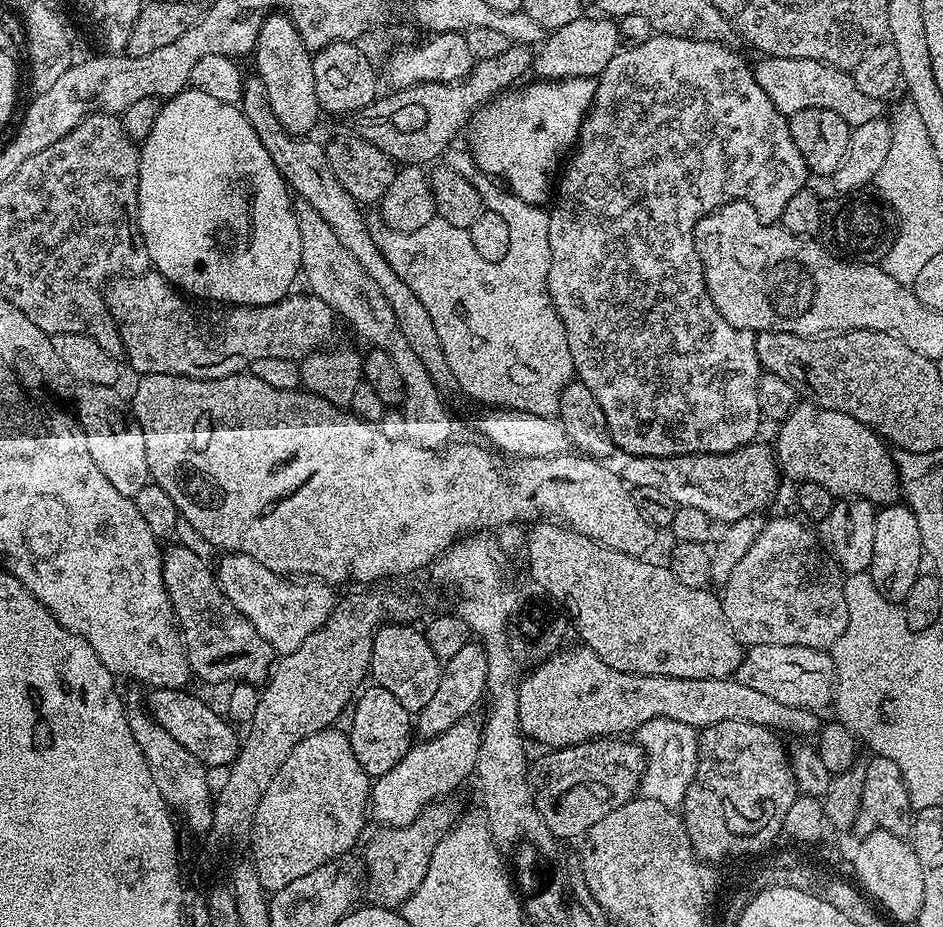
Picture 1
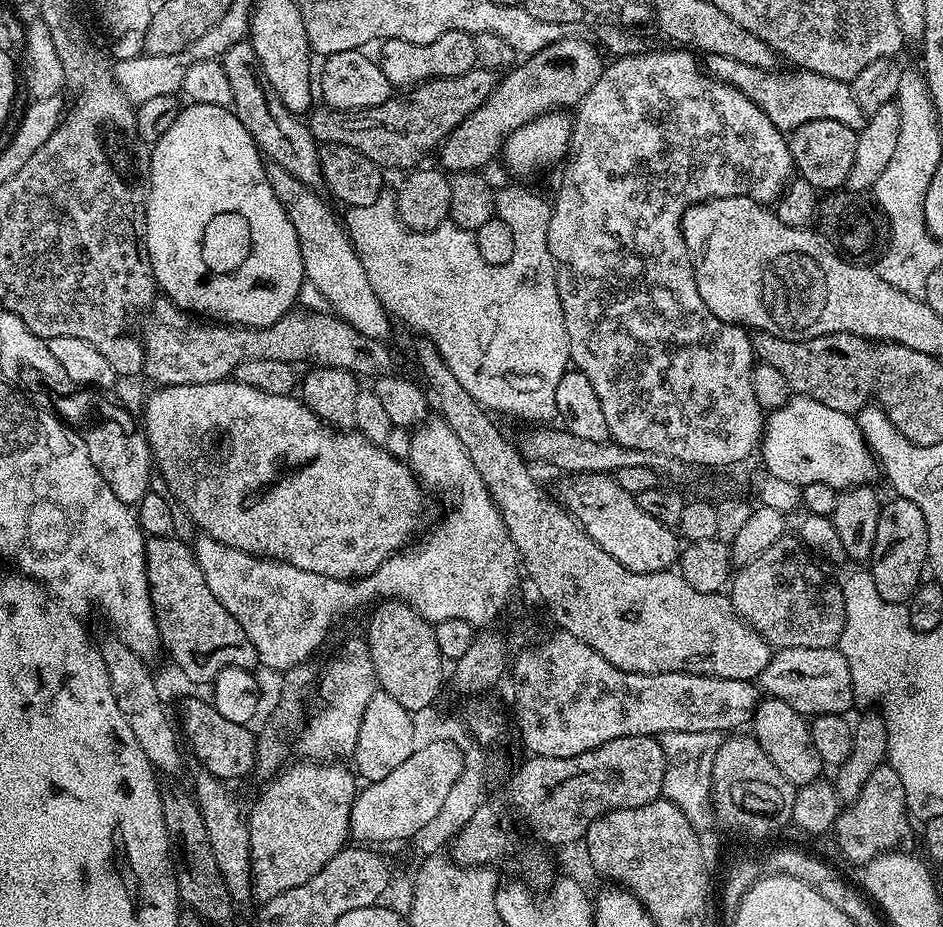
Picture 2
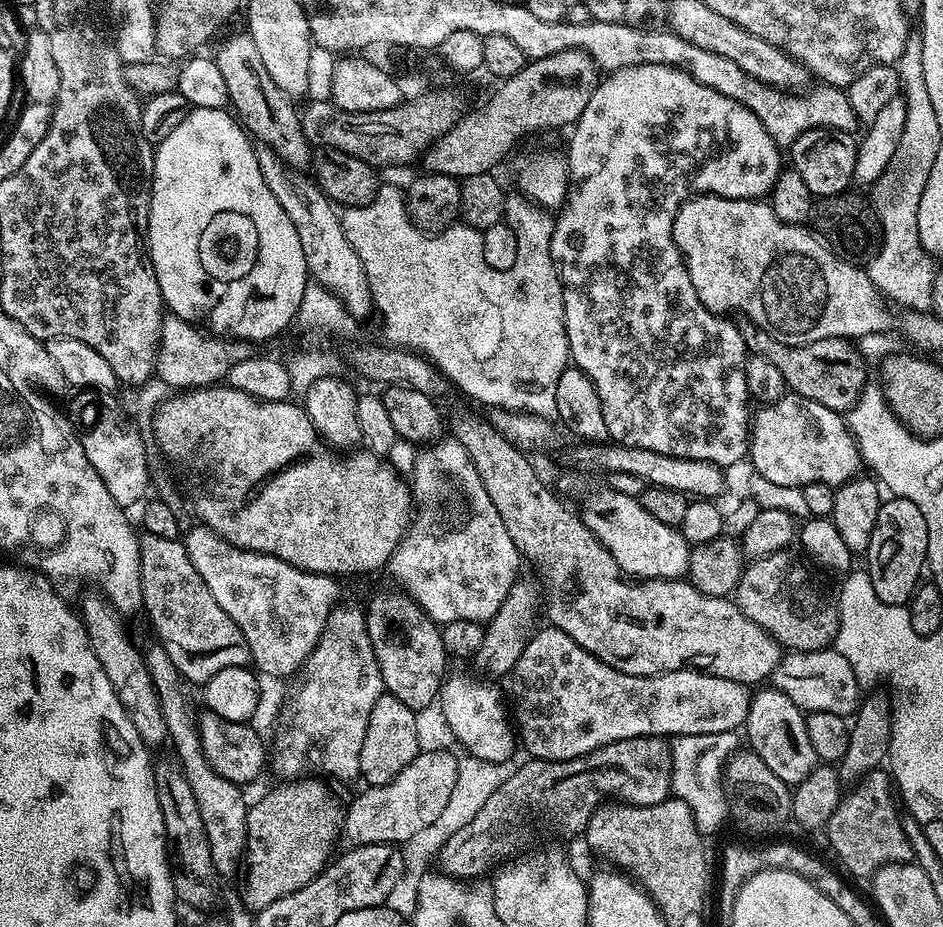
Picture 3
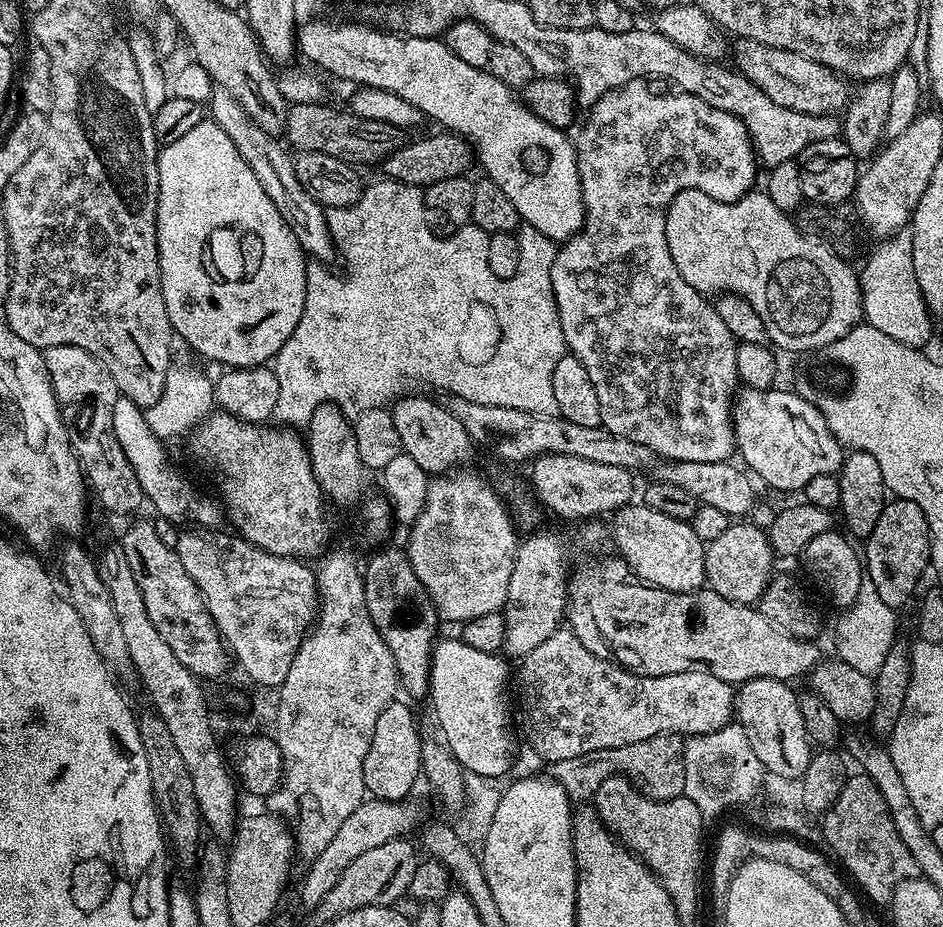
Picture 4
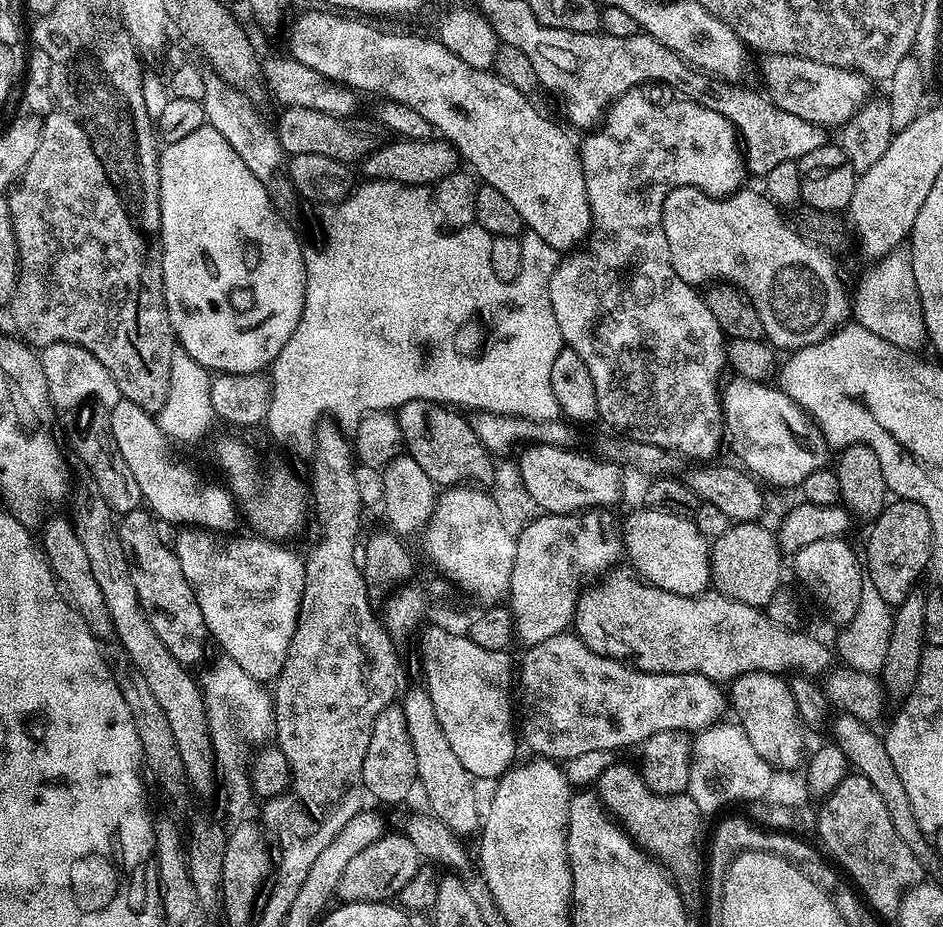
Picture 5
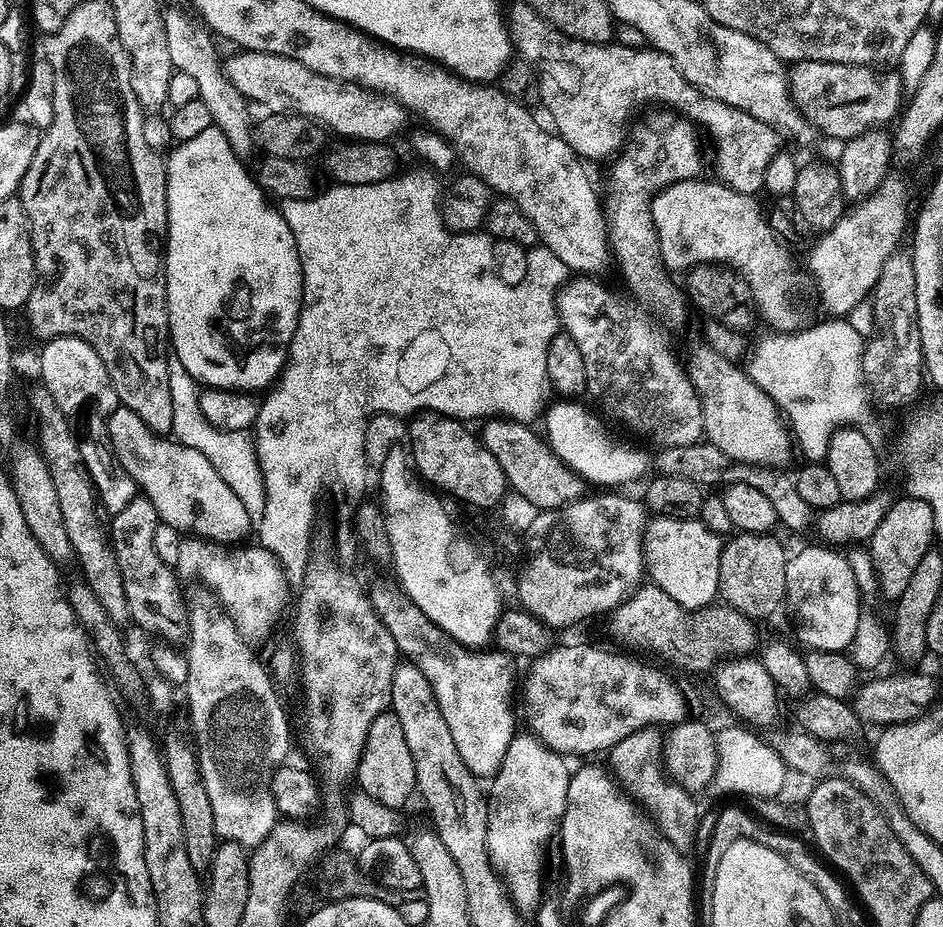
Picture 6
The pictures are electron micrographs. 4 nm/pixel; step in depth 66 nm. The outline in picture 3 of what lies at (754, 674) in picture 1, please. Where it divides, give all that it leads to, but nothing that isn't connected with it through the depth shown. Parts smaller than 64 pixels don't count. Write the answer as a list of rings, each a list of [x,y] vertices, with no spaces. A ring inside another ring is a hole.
[[[832,646],[813,652],[791,651],[772,671],[770,680],[779,692],[791,698],[805,713],[829,712],[848,718],[859,708],[862,699],[862,685],[854,670],[850,670],[850,662],[846,662],[846,658],[842,658],[842,654]]]

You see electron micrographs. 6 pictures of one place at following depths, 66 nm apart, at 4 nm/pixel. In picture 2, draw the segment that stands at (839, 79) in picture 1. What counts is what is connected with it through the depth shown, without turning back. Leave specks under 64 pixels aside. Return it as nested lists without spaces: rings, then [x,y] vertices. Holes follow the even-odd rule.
[[[708,56],[706,68],[715,79],[746,94],[746,98],[753,100],[766,114],[766,118],[770,118],[770,122],[774,122],[774,126],[785,134],[791,133],[793,128],[815,120],[838,122],[842,126],[850,126],[857,130],[864,127],[866,113],[860,109],[851,87],[843,80],[826,78],[817,72],[803,70],[793,71],[793,76],[787,76],[786,73],[780,72],[781,70],[764,71],[751,68],[725,56]]]

